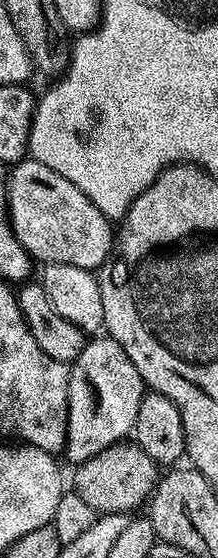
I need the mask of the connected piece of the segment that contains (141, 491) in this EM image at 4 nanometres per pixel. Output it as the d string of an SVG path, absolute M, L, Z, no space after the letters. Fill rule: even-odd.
M120 443L105 447L93 459L74 466L75 485L73 492L81 495L89 507L95 509L96 514L125 513L130 514L139 504L146 502L155 492L155 486L161 476L160 470L141 451L141 447L134 443Z

